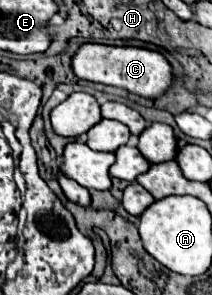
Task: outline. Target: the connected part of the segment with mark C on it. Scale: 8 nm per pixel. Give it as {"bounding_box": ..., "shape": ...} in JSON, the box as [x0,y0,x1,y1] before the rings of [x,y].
{"bounding_box":[72,44,172,98],"shape":[[[82,44],[76,56],[72,58],[74,74],[78,78],[100,82],[116,88],[124,88],[132,94],[144,98],[158,98],[162,96],[172,84],[172,68],[166,62],[164,54],[146,50],[146,48],[132,48],[132,46],[104,46],[104,44]]]}

